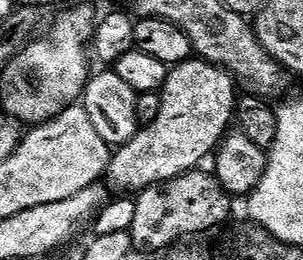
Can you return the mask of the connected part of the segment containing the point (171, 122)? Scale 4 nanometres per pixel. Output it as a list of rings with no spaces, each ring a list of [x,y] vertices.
[[[188,57],[183,63],[175,64],[168,72],[168,79],[160,96],[160,108],[157,109],[152,123],[145,122],[131,141],[115,148],[114,154],[108,160],[107,178],[112,178],[113,185],[121,187],[124,191],[139,193],[145,187],[165,183],[188,171],[197,170],[203,164],[200,162],[208,154],[211,156],[229,134],[228,126],[231,125],[232,119],[234,123],[234,116],[238,111],[238,84],[232,78],[232,72],[199,57]]]

